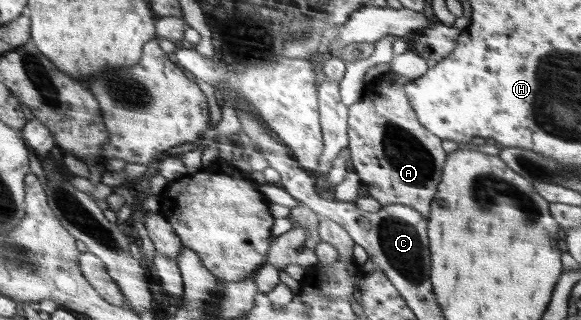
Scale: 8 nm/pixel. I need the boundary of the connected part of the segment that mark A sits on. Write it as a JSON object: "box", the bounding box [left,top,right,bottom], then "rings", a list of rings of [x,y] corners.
{"box":[349,75,448,217],"rings":[[[393,75],[374,81],[372,89],[364,92],[359,103],[349,106],[349,146],[353,170],[368,188],[369,196],[374,197],[382,206],[402,204],[413,207],[418,213],[428,217],[432,203],[436,199],[438,185],[444,175],[448,155],[440,137],[430,133],[422,126],[412,107],[404,85],[396,84]]]}

